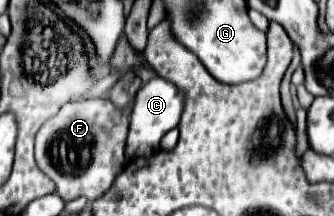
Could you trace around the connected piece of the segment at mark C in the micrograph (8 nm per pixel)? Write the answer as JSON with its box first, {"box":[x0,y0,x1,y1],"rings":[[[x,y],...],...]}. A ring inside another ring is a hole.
{"box":[125,78,184,161],"rings":[[[152,78],[148,80],[136,94],[134,106],[130,112],[130,130],[126,138],[125,158],[126,161],[141,157],[150,156],[152,152],[158,150],[158,140],[172,128],[178,126],[180,114],[184,108],[184,94],[170,84],[164,78]]]}

